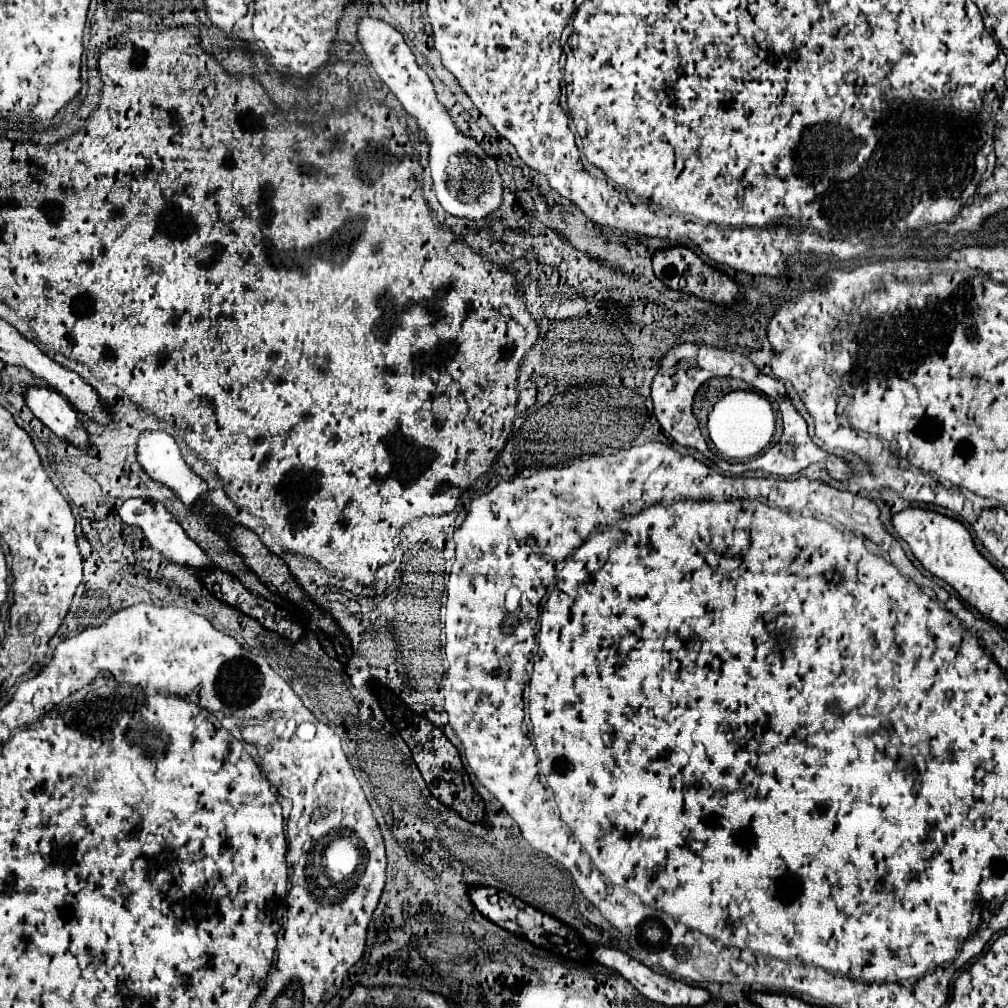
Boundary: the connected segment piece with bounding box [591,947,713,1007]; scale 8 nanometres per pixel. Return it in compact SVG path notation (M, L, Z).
M595 947L595 949L591 951L591 955L593 955L593 959L595 959L597 963L601 963L601 965L605 965L605 967L617 971L619 975L623 975L643 997L647 997L647 999L651 999L651 1001L657 1001L657 1003L661 1003L661 1005L669 1005L669 1007L673 1007L673 1005L693 1005L693 1007L701 1007L701 1005L705 1005L705 1003L709 1003L709 1001L713 999L707 989L693 987L693 985L675 981L675 979L671 979L671 977L667 977L667 975L655 973L655 971L651 971L647 965L635 961L633 957L629 957L629 955L623 953L623 951L609 949L609 947Z

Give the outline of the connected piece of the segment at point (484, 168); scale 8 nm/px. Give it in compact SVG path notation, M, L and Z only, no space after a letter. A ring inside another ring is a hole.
M365 15L359 21L359 41L377 75L395 93L405 111L417 121L419 129L425 133L425 143L429 145L429 167L433 173L435 195L441 207L449 215L465 221L481 221L487 215L499 211L503 203L503 179L497 161L491 155L487 155L479 141L457 129L449 111L437 99L431 79L415 63L415 57L405 45L401 33L391 25Z

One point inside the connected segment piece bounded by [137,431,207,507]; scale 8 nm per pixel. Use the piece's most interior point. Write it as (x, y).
(157, 452)

